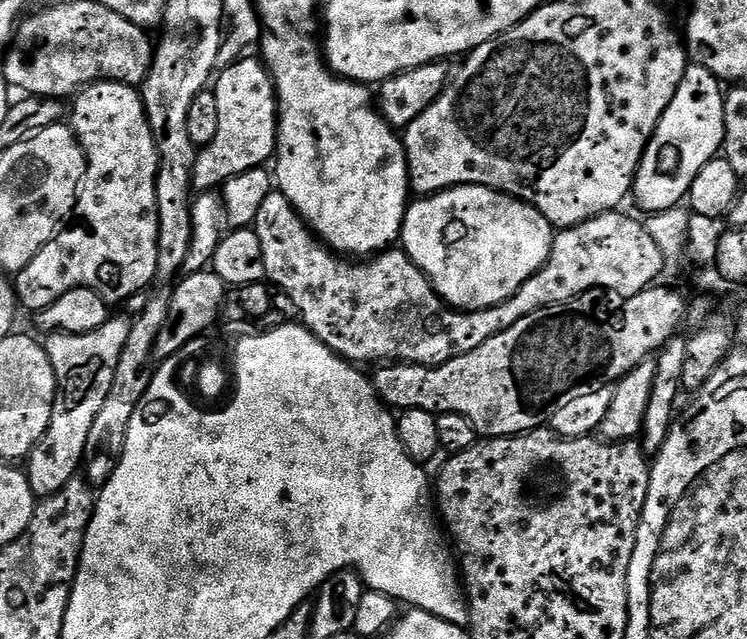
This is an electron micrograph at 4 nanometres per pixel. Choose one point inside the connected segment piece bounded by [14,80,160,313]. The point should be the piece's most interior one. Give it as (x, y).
(112, 247)

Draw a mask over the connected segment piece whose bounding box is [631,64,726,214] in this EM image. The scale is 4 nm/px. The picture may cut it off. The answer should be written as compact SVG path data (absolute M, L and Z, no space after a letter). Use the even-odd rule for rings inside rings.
M692 64L682 78L670 106L662 114L656 127L656 133L644 151L642 162L636 171L636 180L632 183L631 195L645 208L645 213L664 212L667 208L677 207L687 197L694 178L698 178L698 170L706 166L706 162L717 159L724 146L724 98L726 92L721 80L701 64Z

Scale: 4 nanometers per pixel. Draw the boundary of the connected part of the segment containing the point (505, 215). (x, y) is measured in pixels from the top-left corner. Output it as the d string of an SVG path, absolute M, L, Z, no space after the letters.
M463 184L432 196L416 198L404 213L402 251L428 275L428 281L449 308L481 312L513 296L548 261L554 229L550 221L525 200L517 200L493 188Z

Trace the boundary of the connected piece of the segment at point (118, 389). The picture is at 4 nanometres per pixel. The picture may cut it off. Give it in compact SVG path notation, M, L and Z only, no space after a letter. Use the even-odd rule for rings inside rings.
M165 290L155 296L149 295L146 310L131 321L126 338L126 346L122 346L122 358L118 358L118 370L114 370L114 382L110 386L110 394L106 394L106 402L102 402L102 410L98 410L98 418L94 418L94 426L90 426L90 438L86 438L83 471L86 479L93 486L108 483L116 461L124 450L124 435L128 433L130 418L134 418L134 410L143 402L146 390L152 381L156 339L166 326L166 318L172 302L171 291Z

